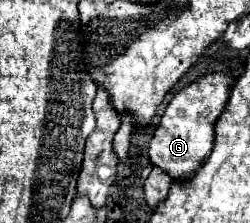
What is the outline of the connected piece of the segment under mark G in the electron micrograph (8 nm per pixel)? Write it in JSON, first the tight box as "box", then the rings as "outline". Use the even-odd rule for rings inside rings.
{"box":[150,74,234,182],"outline":[[[206,74],[198,78],[196,82],[188,84],[182,88],[172,102],[168,104],[152,140],[150,140],[150,160],[154,166],[160,170],[168,172],[174,182],[180,182],[180,178],[188,178],[204,158],[212,152],[212,142],[214,142],[214,122],[222,114],[228,94],[230,94],[230,82],[234,80],[232,74]]]}

